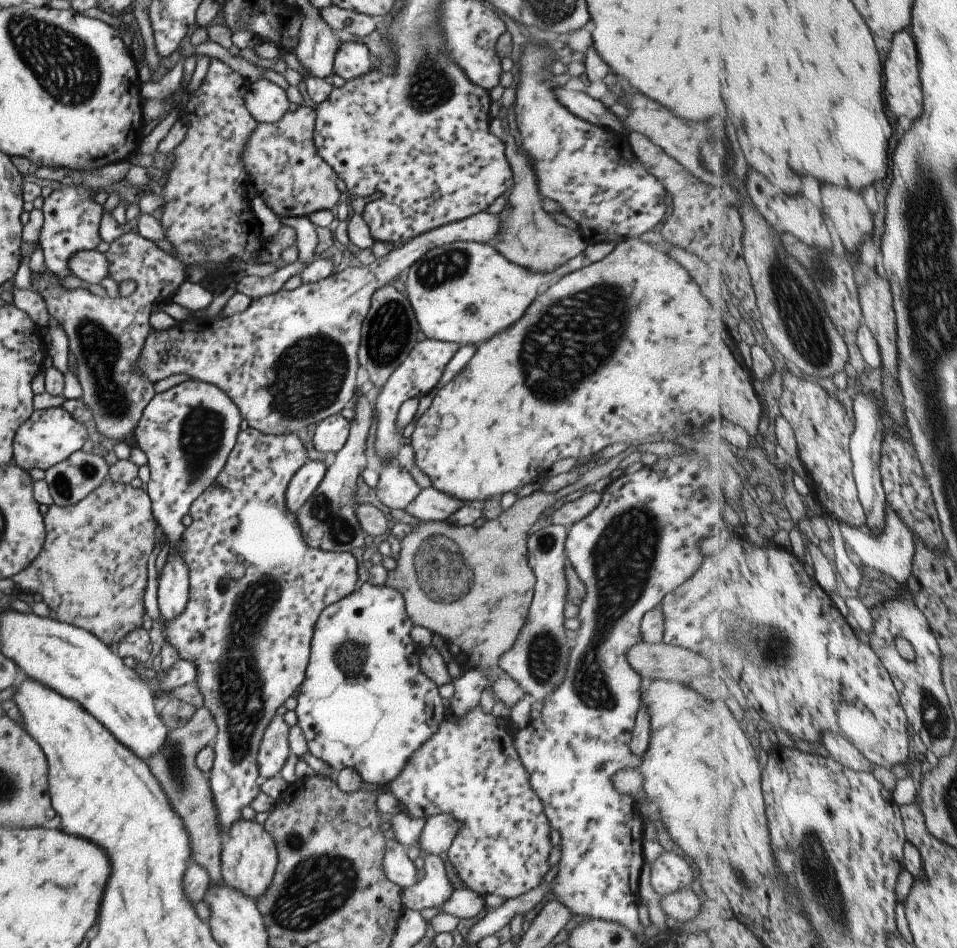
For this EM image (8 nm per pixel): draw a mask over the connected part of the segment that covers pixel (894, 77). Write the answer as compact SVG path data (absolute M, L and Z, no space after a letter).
M910 32L896 38L886 64L886 98L898 116L918 120L924 114L918 44Z

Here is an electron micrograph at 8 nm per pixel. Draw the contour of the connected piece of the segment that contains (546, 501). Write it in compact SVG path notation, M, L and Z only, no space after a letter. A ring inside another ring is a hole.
M610 459L601 466L591 465L586 474L582 473L573 484L552 495L546 495L539 490L529 497L517 500L510 512L502 514L496 520L486 522L486 526L482 528L448 526L446 521L428 522L414 526L415 531L402 540L400 558L396 561L398 566L395 570L388 571L387 586L401 593L407 616L414 625L426 628L444 638L450 655L460 667L466 670L480 670L487 675L485 689L493 696L493 685L503 674L500 666L501 657L513 648L518 634L526 623L533 600L536 578L526 560L528 532L531 526L542 514L546 515L552 511L558 505L556 500L559 498L574 497L586 486L593 486L598 480L610 477L612 473L610 468L612 468ZM468 566L470 566L470 584L466 584L466 588L450 588L450 596L446 596L446 592L436 592L438 588L442 590L446 586L434 584L432 576L468 576Z

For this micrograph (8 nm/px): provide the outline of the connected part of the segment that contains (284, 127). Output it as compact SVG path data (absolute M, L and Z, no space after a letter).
M303 105L300 106L296 112L288 112L281 120L278 120L278 123L267 124L257 122L257 128L251 135L245 152L243 153L243 169L245 169L248 176L252 178L251 184L254 187L254 192L258 192L259 196L264 200L264 202L266 202L266 205L270 206L272 211L280 218L307 217L312 212L316 212L321 209L334 208L334 206L337 205L338 200L340 200L342 192L340 192L340 190L338 190L338 186L336 186L336 174L334 173L334 170L320 157L320 154L315 146L314 130L316 129L316 120L317 110L314 110L314 108L311 108L310 106Z

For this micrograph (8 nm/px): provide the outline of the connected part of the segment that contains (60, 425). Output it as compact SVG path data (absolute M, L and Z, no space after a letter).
M62 407L35 410L15 433L13 463L23 470L48 470L80 451L88 439L88 429L79 424Z

